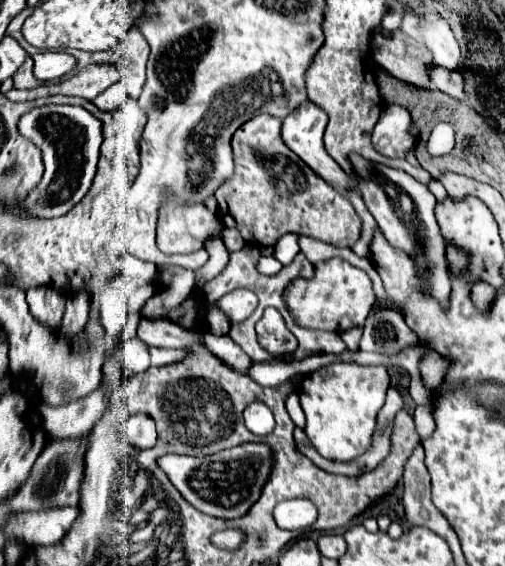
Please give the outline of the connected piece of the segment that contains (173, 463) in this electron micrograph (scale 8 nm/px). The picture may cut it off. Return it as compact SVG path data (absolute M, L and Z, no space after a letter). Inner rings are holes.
M242 443L208 457L162 455L158 467L192 507L212 517L236 519L242 517L262 495L262 487L272 471L272 455L266 457L266 451L270 449L262 443Z

